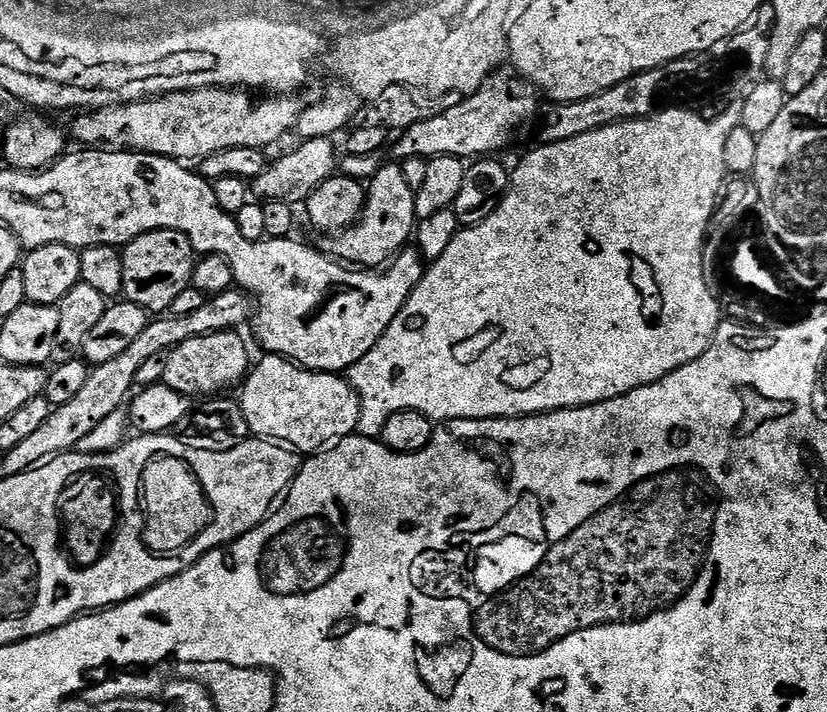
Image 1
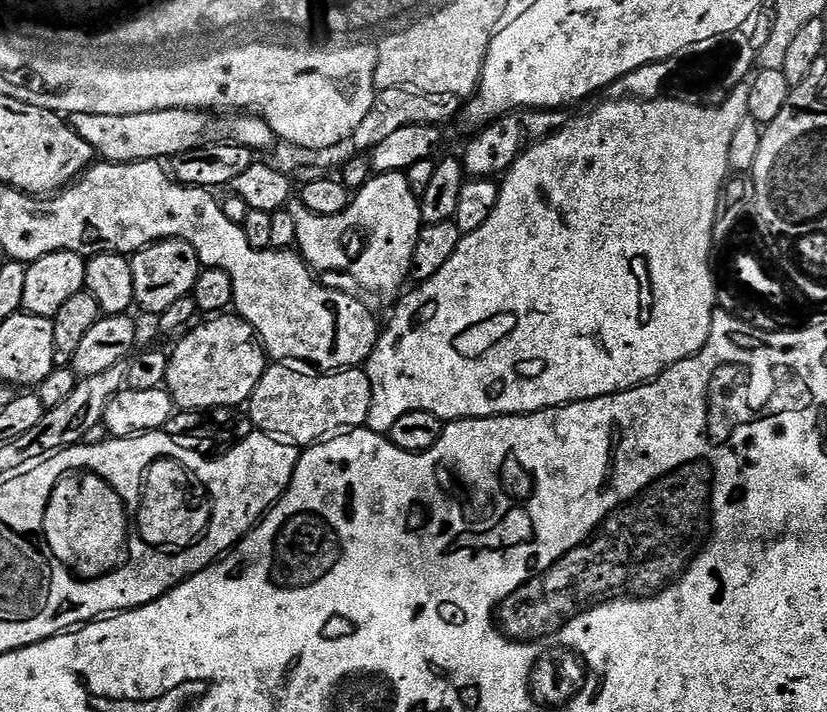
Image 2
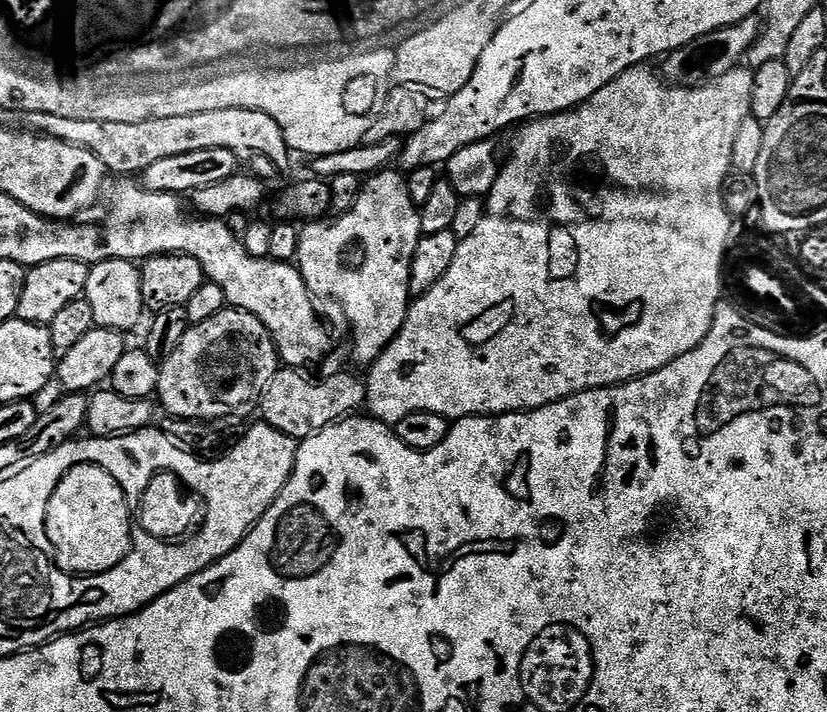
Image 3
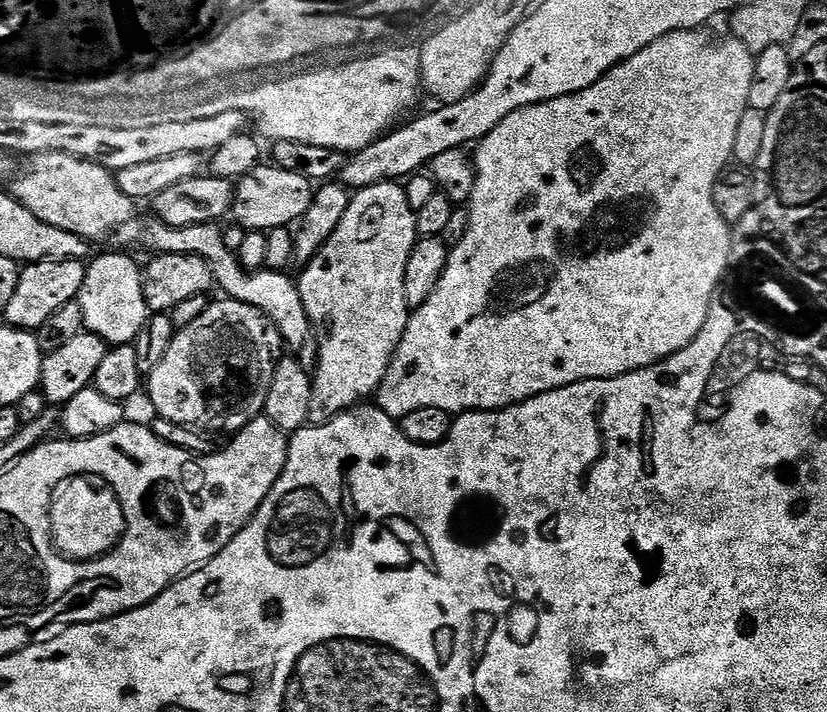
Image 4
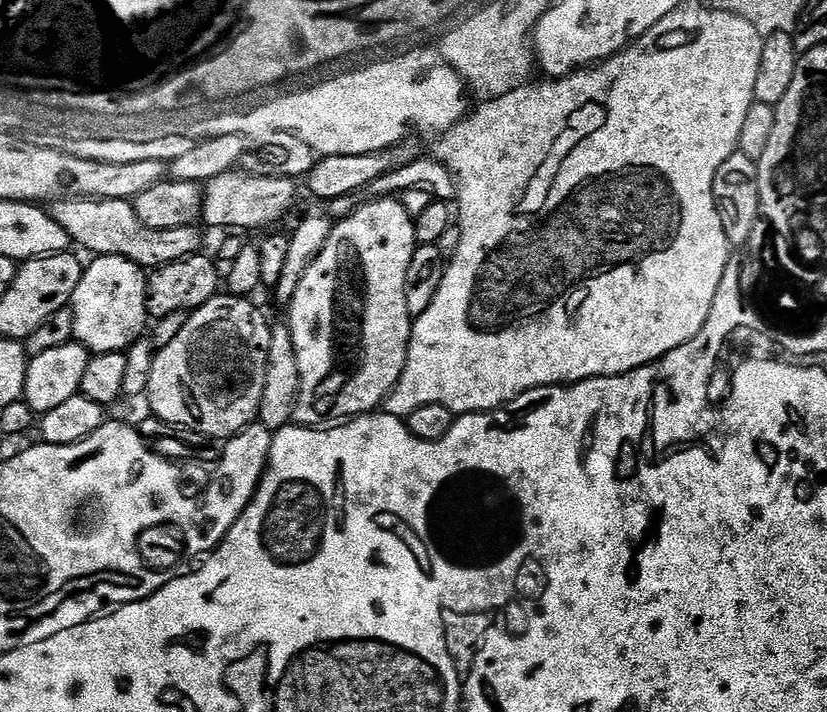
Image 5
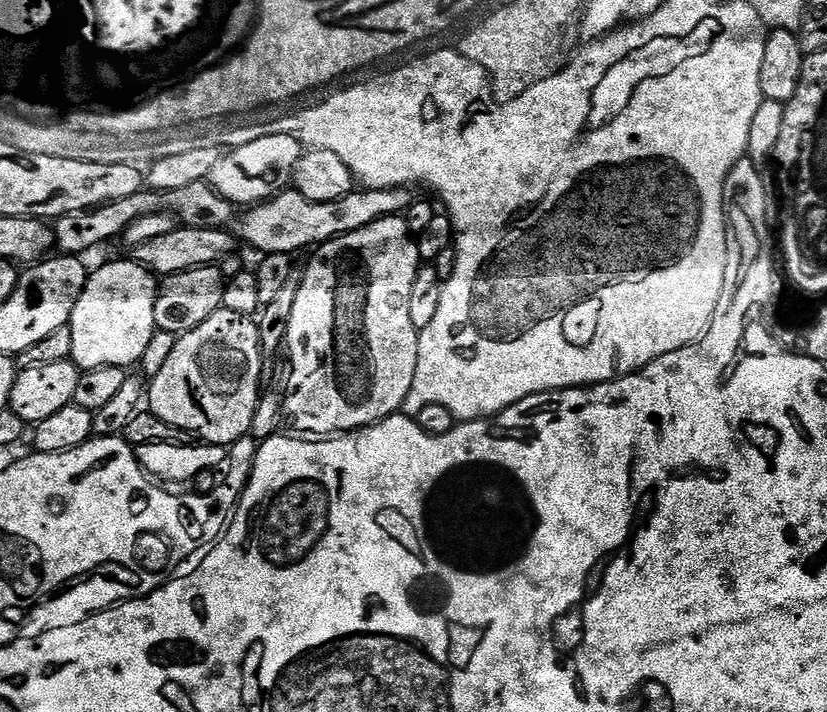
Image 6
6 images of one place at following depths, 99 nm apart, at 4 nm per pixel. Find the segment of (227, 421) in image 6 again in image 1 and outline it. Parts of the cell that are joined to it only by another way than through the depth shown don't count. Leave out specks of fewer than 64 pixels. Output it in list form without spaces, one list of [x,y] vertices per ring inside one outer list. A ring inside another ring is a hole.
[[[239,331],[215,332],[198,338],[190,338],[167,353],[166,374],[163,383],[178,394],[193,398],[212,398],[224,394],[227,388],[243,385],[250,372],[248,344],[240,337]],[[200,396],[200,397],[199,397]]]

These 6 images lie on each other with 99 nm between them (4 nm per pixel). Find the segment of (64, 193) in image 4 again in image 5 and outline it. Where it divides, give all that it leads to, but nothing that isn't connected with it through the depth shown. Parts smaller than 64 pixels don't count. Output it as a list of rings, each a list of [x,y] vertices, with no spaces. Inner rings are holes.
[[[60,198],[51,205],[54,222],[68,232],[73,245],[81,244],[86,251],[97,256],[121,256],[145,270],[155,270],[161,264],[178,262],[201,251],[204,240],[199,227],[178,226],[170,230],[158,230],[146,226],[138,218],[135,207],[127,200],[86,200]]]

